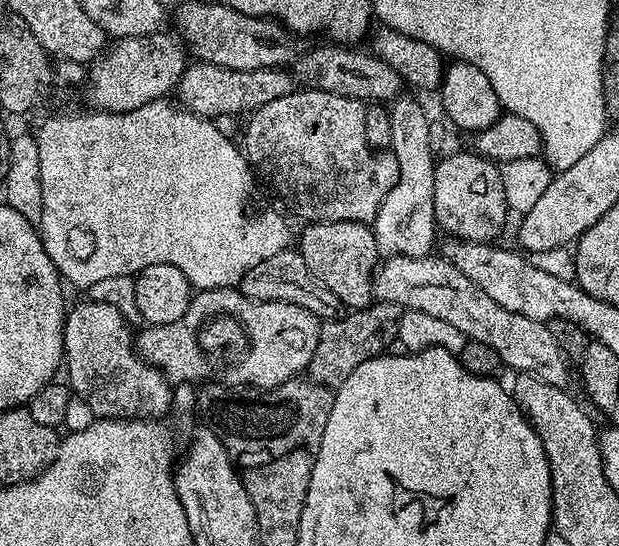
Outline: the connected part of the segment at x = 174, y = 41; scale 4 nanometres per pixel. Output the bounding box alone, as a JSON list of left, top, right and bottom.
[87,31,188,111]

